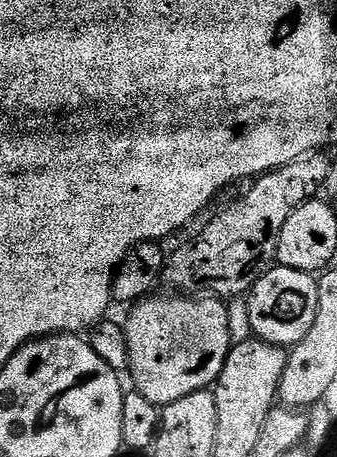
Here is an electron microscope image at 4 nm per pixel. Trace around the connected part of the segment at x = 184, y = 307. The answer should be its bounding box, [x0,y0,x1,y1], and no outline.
[123,294,235,406]

